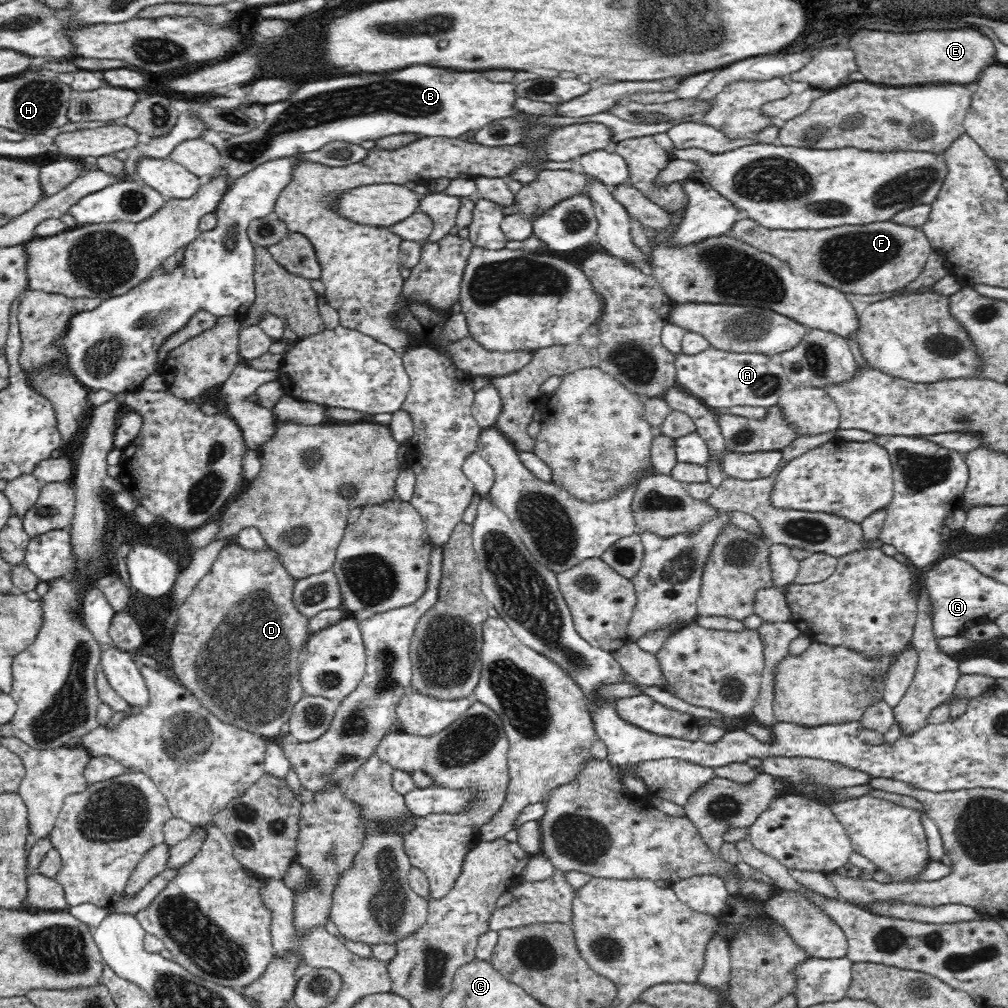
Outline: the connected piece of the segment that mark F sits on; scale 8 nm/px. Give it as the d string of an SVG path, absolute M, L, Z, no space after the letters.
M741 219L726 235L782 259L795 275L854 295L879 295L906 287L921 275L933 253L922 228L893 221L823 230L768 230L758 222Z

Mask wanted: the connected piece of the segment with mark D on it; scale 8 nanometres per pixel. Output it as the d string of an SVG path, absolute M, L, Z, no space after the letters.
M235 540L231 541L178 607L178 622L167 645L172 659L170 674L176 681L222 722L249 730L267 740L285 732L294 706L302 699L300 660L309 640L306 628L309 620L298 613L292 602L296 581L282 567L276 551L270 547L249 551Z

